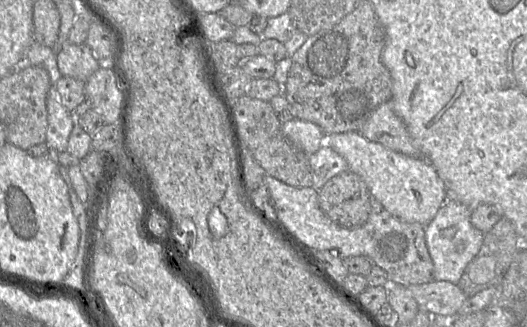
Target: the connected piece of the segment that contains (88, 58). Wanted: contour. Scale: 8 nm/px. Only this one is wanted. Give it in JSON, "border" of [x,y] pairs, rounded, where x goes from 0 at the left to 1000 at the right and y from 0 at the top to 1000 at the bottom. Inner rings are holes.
{"border":[[[127,131],[108,153],[108,193],[118,232],[163,251],[192,202],[192,187],[163,135]]]}

